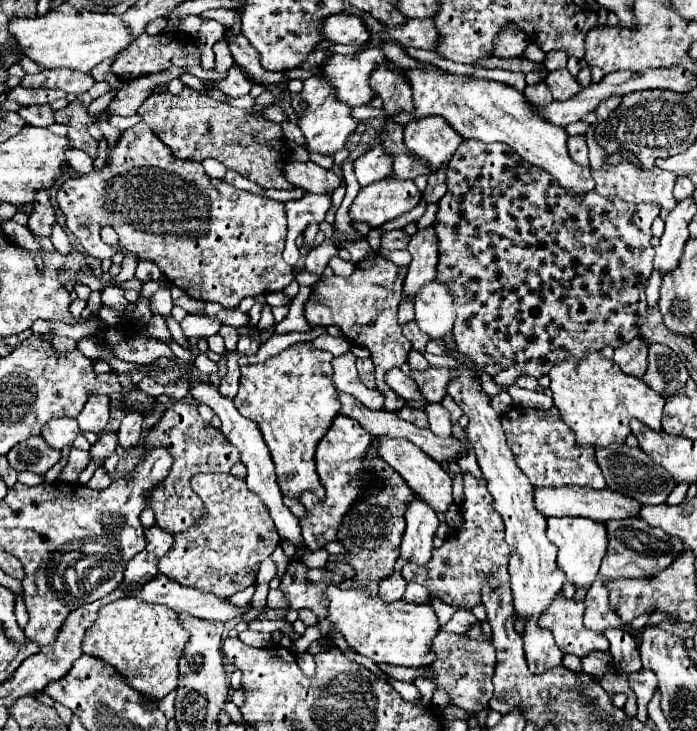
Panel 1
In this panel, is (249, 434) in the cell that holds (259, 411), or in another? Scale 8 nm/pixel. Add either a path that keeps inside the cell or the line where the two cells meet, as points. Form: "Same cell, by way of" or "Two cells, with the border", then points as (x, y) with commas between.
Two cells, with the border (233, 400), (240, 414), (253, 420), (258, 425), (268, 445), (272, 462), (274, 462), (277, 481), (283, 496)

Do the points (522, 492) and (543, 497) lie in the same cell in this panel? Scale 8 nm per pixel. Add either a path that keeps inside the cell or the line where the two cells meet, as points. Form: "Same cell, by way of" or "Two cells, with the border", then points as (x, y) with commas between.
Two cells, with the border (534, 487), (533, 495), (535, 507), (545, 517), (547, 517)

